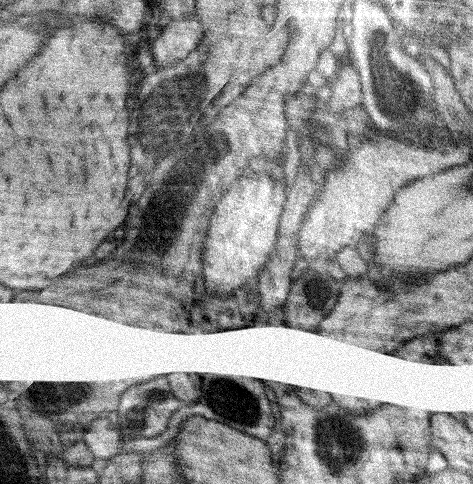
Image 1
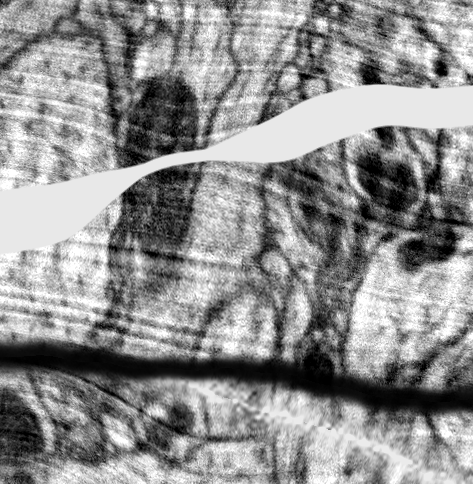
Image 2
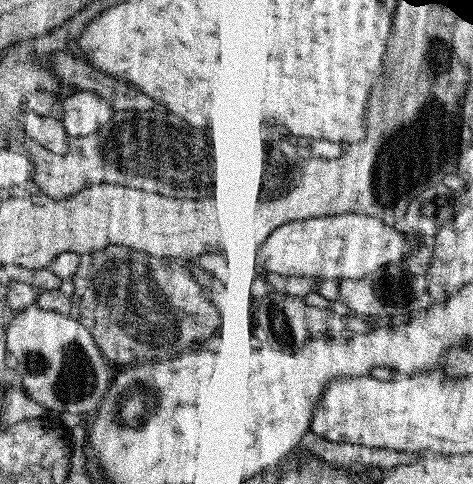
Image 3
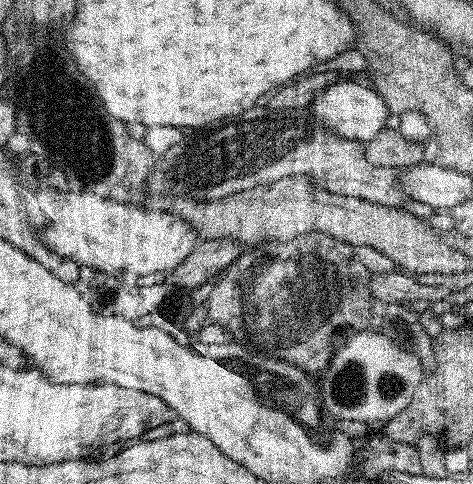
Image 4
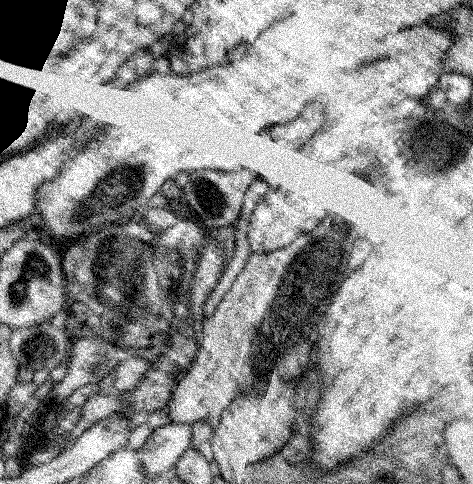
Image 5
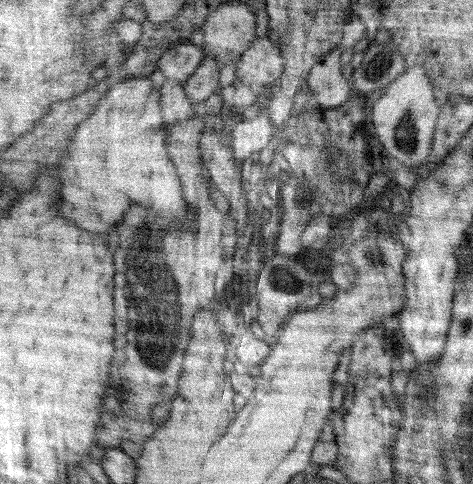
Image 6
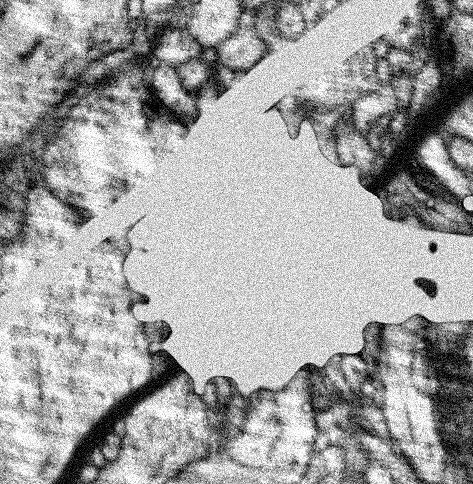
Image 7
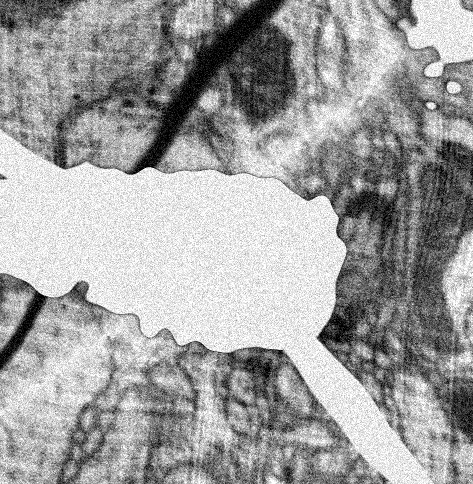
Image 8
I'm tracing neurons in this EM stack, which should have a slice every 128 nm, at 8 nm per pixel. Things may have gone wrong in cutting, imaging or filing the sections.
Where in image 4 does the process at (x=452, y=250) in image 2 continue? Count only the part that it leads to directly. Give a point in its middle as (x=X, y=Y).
(x=258, y=416)

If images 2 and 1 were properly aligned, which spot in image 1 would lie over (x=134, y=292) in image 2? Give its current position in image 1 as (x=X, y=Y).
(x=148, y=202)

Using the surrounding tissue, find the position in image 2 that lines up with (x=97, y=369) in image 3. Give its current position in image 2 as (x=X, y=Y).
(x=382, y=217)

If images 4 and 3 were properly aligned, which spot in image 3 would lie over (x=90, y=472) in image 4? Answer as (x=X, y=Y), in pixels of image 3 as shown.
(x=376, y=472)

